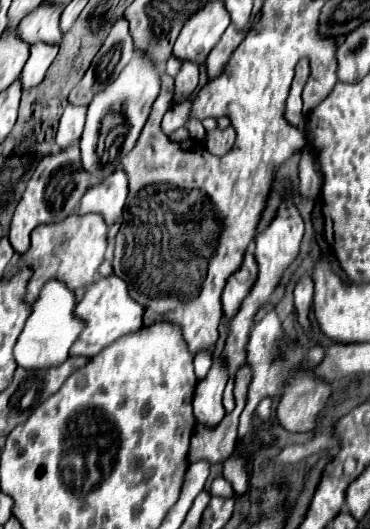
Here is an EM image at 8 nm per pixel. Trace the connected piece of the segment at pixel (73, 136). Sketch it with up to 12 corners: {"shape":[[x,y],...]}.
{"shape":[[68,104],[60,118],[58,148],[80,140],[88,106]]}

